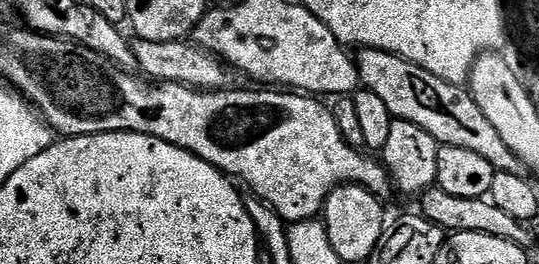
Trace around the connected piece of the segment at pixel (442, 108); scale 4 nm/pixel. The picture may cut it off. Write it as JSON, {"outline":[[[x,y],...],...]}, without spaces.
{"outline":[[[359,49],[356,65],[359,83],[384,100],[388,112],[395,120],[411,122],[424,128],[424,132],[431,134],[443,146],[472,148],[472,152],[480,152],[480,156],[492,164],[495,172],[503,170],[513,174],[523,173],[521,160],[512,153],[508,144],[504,144],[504,140],[500,140],[500,132],[496,132],[488,116],[480,112],[469,89],[448,84],[440,80],[440,76],[432,76],[432,72],[383,50]]]}

